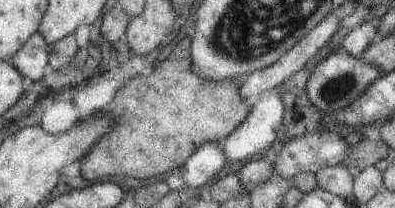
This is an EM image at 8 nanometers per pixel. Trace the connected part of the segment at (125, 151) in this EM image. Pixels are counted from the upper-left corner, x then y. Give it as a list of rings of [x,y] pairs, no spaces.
[[[190,35],[172,48],[152,70],[128,79],[115,93],[112,100],[101,110],[113,117],[114,122],[80,158],[79,177],[92,182],[100,176],[131,176],[154,178],[174,168],[180,168],[189,156],[202,144],[218,141],[228,136],[244,119],[252,101],[244,101],[237,95],[232,78],[222,82],[208,80],[191,71],[189,56]]]

